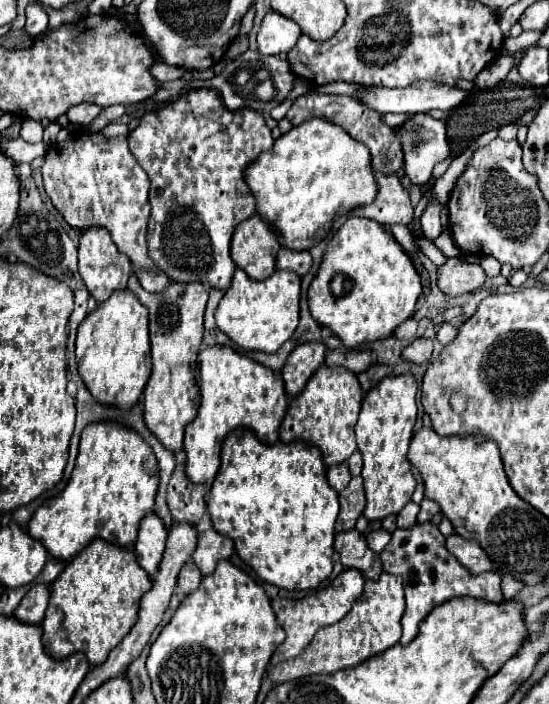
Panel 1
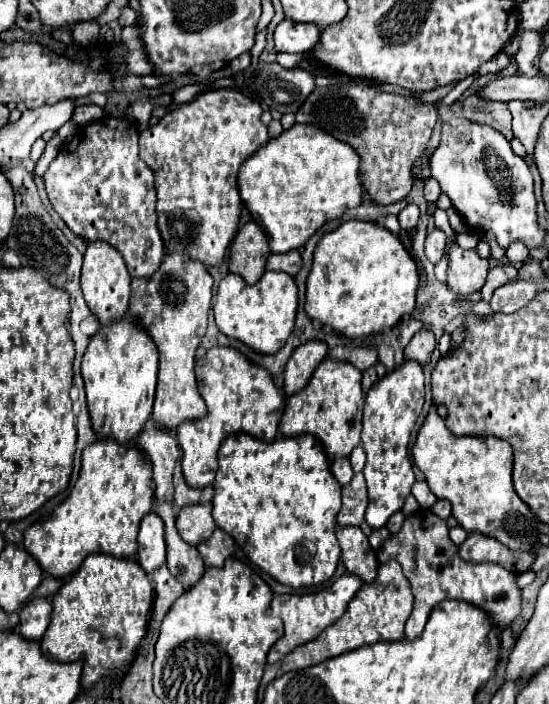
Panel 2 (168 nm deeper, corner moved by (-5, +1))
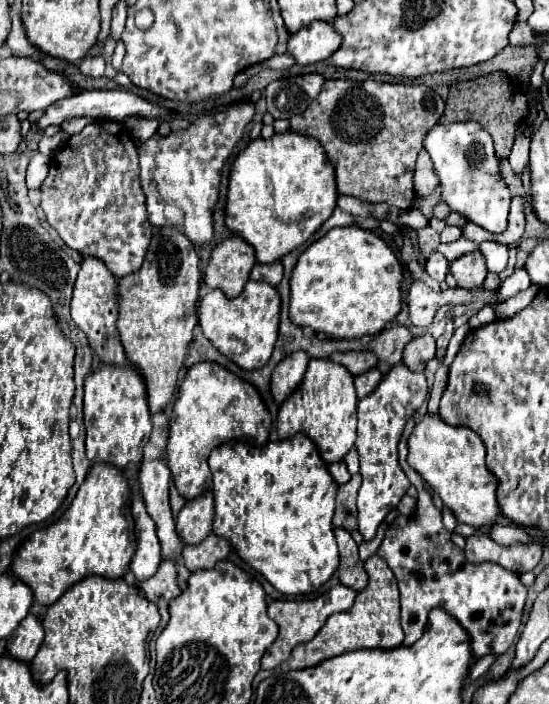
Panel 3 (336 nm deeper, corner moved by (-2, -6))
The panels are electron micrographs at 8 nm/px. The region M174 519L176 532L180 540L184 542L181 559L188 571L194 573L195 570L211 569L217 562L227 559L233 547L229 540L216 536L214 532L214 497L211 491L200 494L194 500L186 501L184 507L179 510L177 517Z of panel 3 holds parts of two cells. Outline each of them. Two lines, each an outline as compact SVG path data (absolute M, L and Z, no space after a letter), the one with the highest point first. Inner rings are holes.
M211 491L186 501L175 519L176 532L184 545L195 545L214 532L214 497Z
M213 532L198 544L184 545L181 559L188 571L194 573L195 570L214 568L217 562L227 559L232 549L229 540Z

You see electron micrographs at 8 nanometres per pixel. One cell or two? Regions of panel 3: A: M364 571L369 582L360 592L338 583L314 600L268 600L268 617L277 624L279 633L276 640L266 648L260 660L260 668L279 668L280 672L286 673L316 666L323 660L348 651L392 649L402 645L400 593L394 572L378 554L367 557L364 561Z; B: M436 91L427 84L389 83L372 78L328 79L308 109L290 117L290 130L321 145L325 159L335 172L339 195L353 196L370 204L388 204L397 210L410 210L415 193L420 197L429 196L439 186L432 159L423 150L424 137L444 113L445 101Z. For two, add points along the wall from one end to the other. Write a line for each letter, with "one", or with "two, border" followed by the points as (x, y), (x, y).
A: two, border (357, 592), (353, 603), (347, 609), (333, 613), (315, 635), (298, 643), (279, 668)
B: two, border (422, 148), (417, 153), (414, 165), (413, 185), (415, 192)

